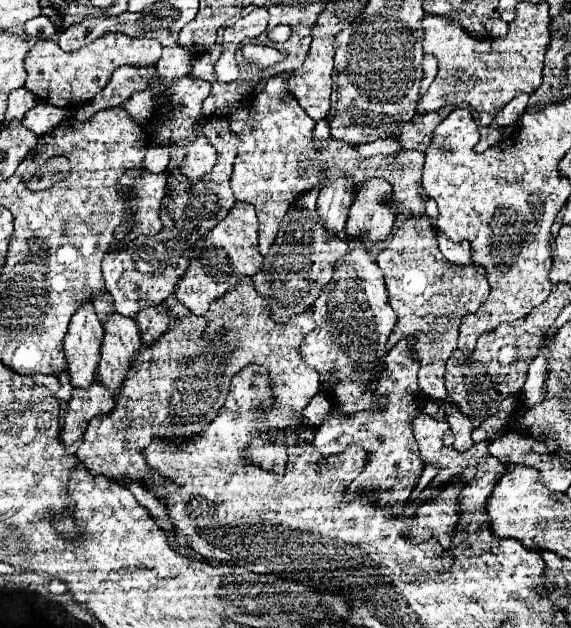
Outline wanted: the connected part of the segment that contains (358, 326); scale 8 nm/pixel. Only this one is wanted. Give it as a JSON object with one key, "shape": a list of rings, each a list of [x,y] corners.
{"shape":[[[348,242],[348,262],[336,266],[336,278],[324,288],[312,308],[316,328],[302,342],[304,360],[320,374],[326,394],[332,392],[340,414],[354,416],[362,410],[382,410],[384,404],[372,388],[388,356],[388,336],[396,324],[396,312],[388,302],[382,270],[368,258],[364,242]]]}

